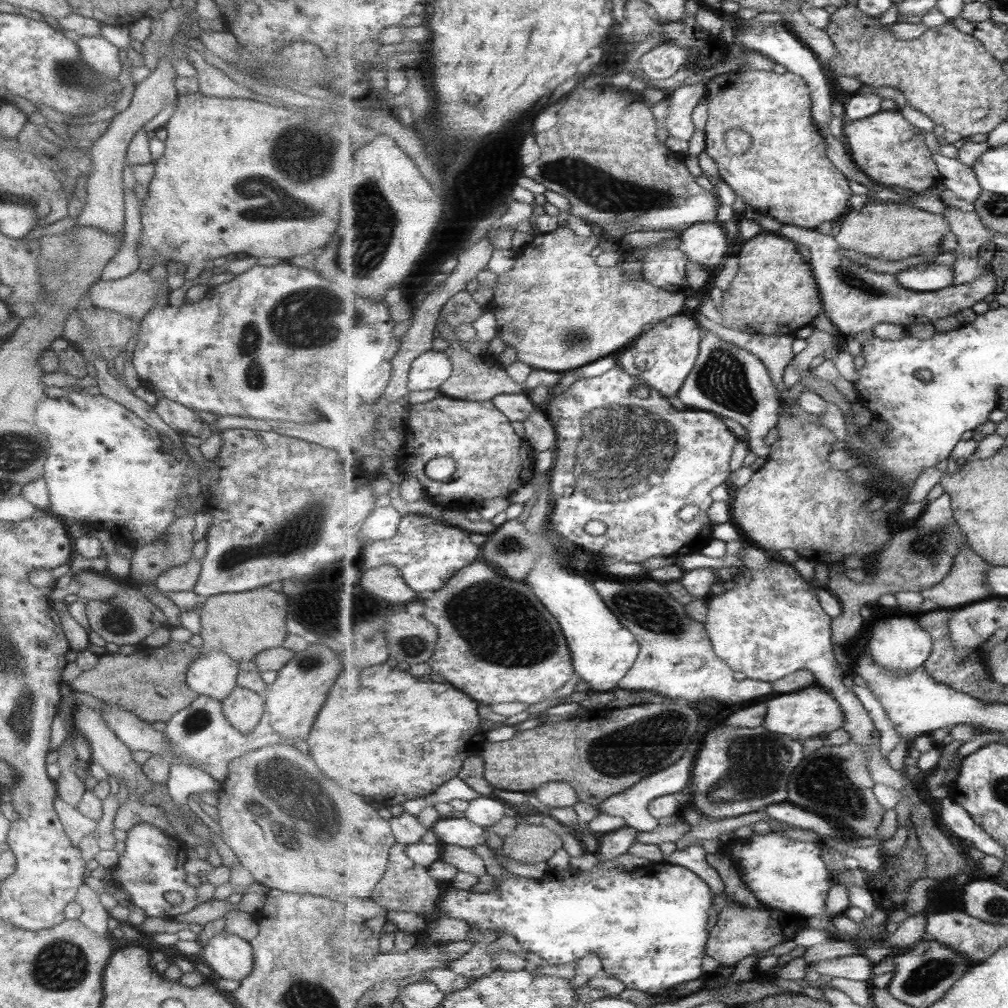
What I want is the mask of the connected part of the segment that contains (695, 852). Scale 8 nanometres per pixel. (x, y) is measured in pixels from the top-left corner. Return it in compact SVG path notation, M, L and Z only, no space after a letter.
M691 842L686 849L676 850L673 854L666 856L665 862L692 870L712 888L715 895L719 896L722 892L725 892L725 882L721 880L719 872L705 860L708 851L714 849L714 847L711 844L703 846L697 842Z

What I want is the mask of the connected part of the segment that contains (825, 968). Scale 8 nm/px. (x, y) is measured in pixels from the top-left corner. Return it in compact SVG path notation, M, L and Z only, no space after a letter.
M857 954L848 957L822 960L808 965L808 971L818 972L821 980L829 978L846 978L853 980L863 980L870 982L873 974L877 971L877 966L865 957Z

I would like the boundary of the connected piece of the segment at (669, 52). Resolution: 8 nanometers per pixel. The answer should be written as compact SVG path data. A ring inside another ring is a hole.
M665 42L641 58L640 67L647 79L671 78L679 66L690 62L690 50Z

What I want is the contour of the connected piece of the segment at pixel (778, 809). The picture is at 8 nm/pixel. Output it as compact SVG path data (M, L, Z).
M790 801L771 804L764 810L773 818L790 824L793 827L814 831L816 834L827 837L837 837L837 830L823 819L822 816L809 812L801 806L797 806Z

